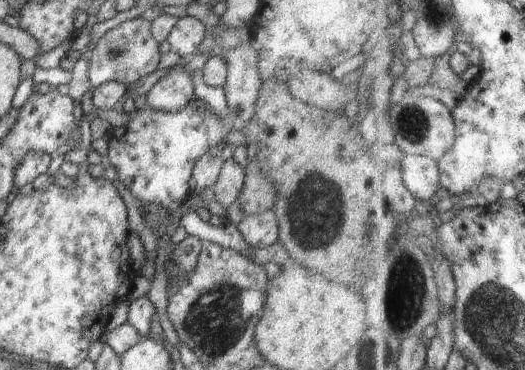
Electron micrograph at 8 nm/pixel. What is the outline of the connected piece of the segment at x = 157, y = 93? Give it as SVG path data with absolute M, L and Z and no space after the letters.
M184 64L172 67L147 94L148 107L157 112L174 113L191 105L195 97L191 77Z

